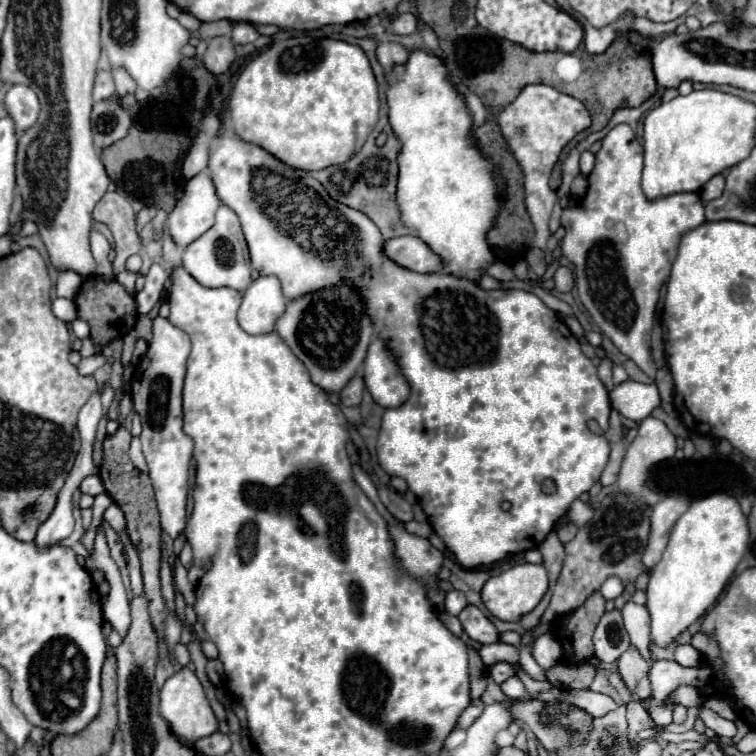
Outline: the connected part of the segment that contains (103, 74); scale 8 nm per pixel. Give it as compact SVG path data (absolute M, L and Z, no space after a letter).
M100 71L96 75L96 83L94 83L94 99L108 99L116 95L116 87L114 87L114 77L110 71Z

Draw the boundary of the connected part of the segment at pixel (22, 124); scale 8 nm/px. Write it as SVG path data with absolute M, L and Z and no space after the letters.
M12 85L4 97L4 105L6 105L8 115L14 121L18 135L30 129L36 123L38 113L40 113L38 97L28 85Z

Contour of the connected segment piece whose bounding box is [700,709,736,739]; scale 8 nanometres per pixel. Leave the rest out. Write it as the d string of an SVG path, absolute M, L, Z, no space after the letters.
M700 709L700 717L704 719L706 727L710 727L718 737L726 737L726 739L732 739L736 735L736 725L734 721L728 721L728 719L722 719L720 715L708 711L708 709Z

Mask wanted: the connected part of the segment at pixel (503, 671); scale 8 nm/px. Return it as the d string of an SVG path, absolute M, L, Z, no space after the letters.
M496 663L496 665L490 667L490 677L492 677L498 685L504 683L506 679L514 677L516 673L518 673L518 669L516 669L514 665L510 665L510 663Z

